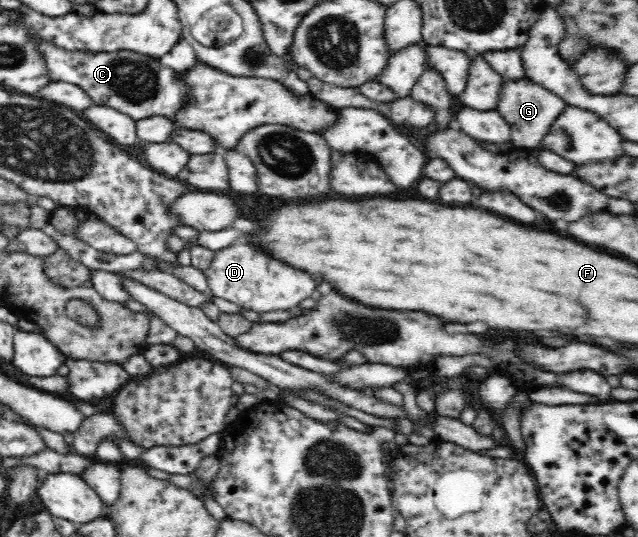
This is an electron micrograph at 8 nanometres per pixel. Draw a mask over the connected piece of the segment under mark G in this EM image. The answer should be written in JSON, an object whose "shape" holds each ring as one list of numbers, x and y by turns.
{"shape":[[524,78,504,82,496,110,510,125,512,144,535,149,536,146,541,145,542,138,551,132,556,116,560,116,567,105,564,99,560,100,560,97,548,92,546,88,540,87,540,84]]}

